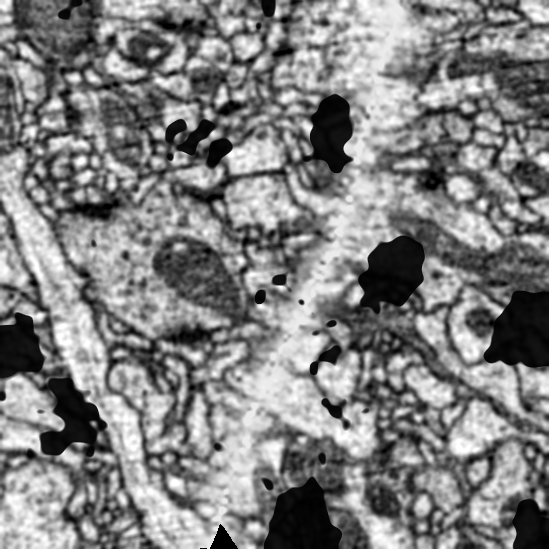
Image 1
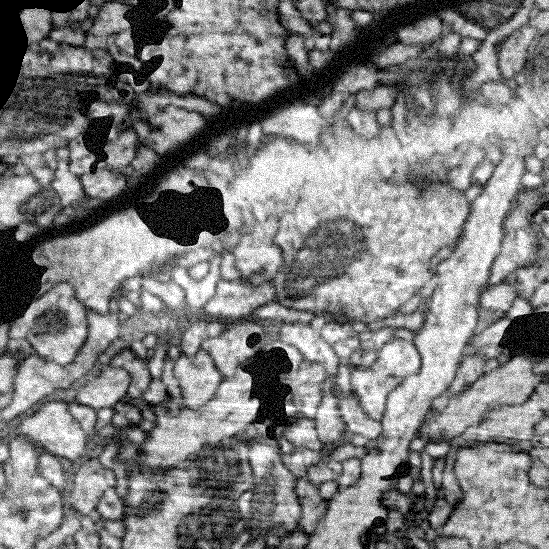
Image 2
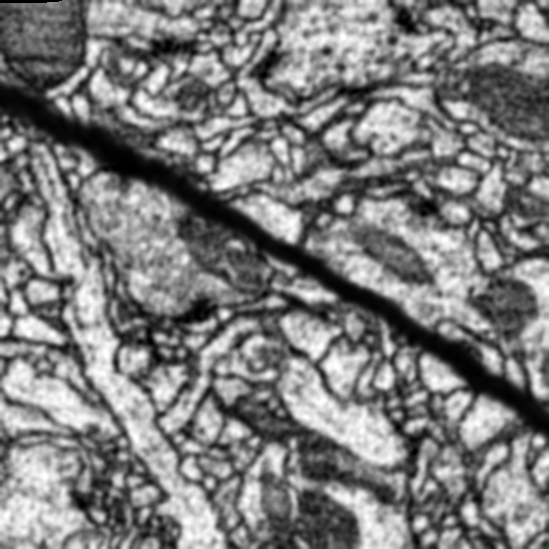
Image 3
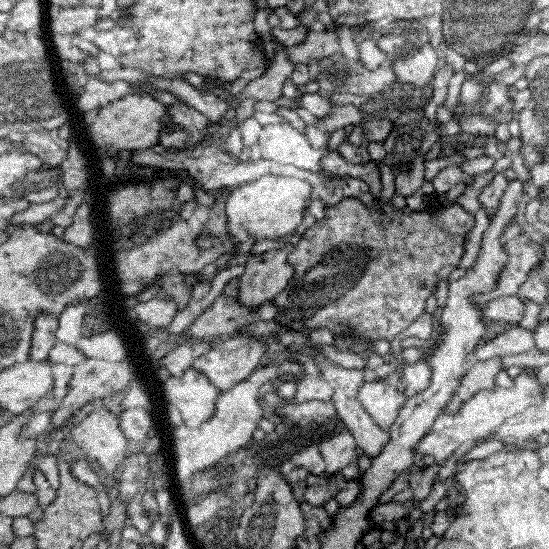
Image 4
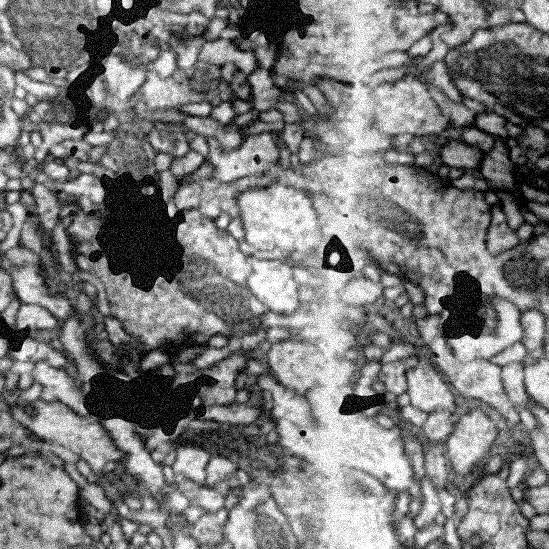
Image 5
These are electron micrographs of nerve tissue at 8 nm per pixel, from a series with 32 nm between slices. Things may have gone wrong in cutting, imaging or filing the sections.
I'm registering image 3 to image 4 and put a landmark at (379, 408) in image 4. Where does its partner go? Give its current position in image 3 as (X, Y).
(165, 390)

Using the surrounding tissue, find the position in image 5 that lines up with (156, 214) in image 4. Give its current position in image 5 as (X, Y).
(375, 198)

